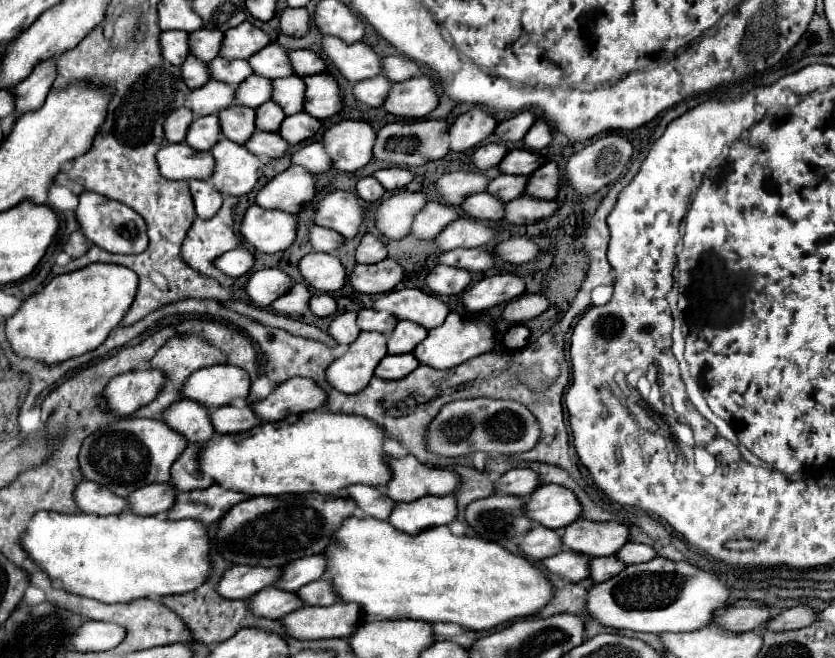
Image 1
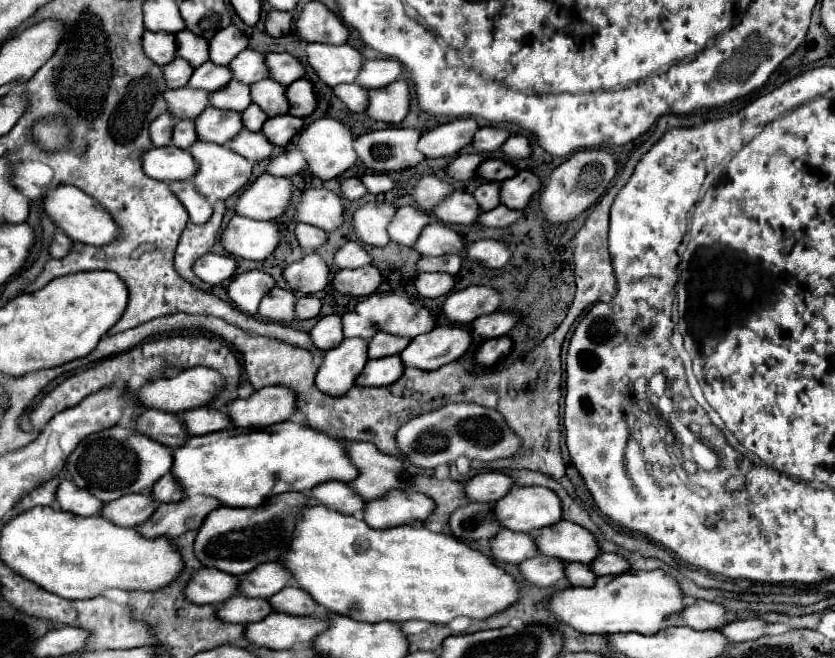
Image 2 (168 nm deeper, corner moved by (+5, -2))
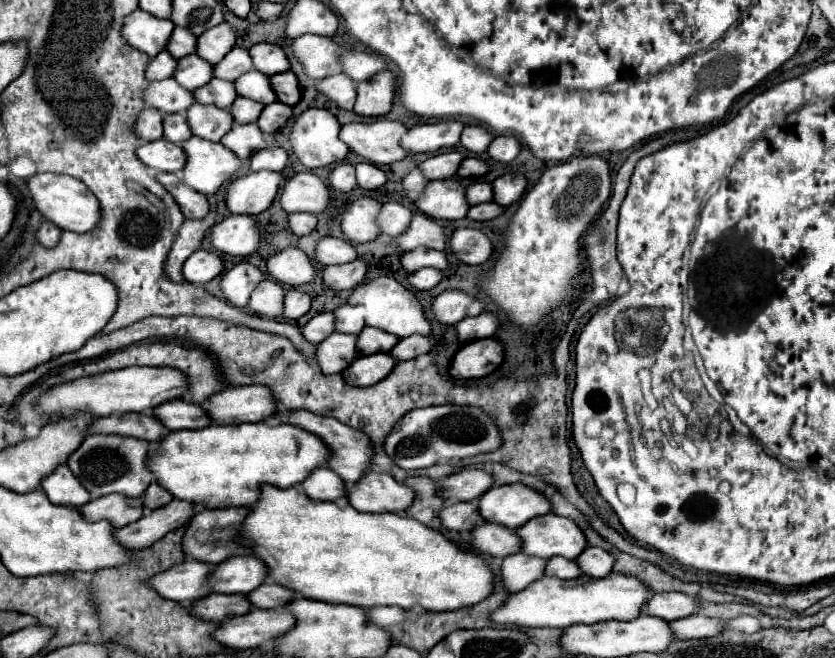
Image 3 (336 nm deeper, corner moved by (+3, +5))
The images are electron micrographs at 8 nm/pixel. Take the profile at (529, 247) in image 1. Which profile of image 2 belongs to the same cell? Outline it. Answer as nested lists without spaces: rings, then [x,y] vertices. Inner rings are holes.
[[[491,239],[469,243],[467,255],[473,263],[489,269],[499,269],[507,265],[507,261],[511,259],[511,251],[501,241],[491,241]]]

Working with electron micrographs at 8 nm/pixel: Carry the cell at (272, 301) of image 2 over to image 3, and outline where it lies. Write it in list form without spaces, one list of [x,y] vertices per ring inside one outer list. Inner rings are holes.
[[[263,280],[251,294],[249,310],[267,318],[281,318],[285,300],[285,286],[273,280]]]

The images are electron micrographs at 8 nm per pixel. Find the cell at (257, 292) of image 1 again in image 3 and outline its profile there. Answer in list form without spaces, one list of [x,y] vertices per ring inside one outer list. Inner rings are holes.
[[[241,262],[233,266],[229,272],[225,272],[221,280],[221,292],[233,306],[245,308],[249,304],[251,292],[261,280],[263,272],[257,266],[253,266],[251,262]]]

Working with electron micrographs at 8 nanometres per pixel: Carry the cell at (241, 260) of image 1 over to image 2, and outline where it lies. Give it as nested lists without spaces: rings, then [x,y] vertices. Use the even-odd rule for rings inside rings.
[[[207,253],[193,263],[193,273],[209,285],[217,285],[225,279],[231,279],[231,275],[235,273],[235,261],[227,255]]]

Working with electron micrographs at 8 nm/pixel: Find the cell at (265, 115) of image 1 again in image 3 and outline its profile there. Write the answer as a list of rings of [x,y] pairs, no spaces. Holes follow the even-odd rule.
[[[237,98],[231,106],[231,114],[235,118],[235,122],[239,124],[249,124],[249,122],[257,122],[261,112],[263,112],[263,104],[253,102],[249,98]]]

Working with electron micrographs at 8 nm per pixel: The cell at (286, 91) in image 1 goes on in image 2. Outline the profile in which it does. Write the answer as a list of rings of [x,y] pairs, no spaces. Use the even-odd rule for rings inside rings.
[[[263,79],[253,83],[249,89],[251,89],[251,101],[257,103],[267,113],[267,117],[289,113],[285,87],[279,85],[277,81]]]

